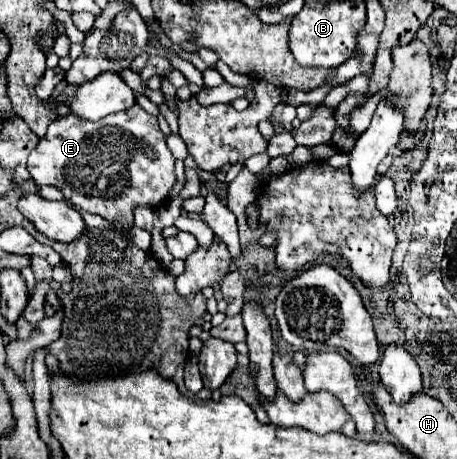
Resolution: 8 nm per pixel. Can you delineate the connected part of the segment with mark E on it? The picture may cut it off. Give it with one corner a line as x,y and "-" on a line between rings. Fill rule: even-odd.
133,105
95,123
79,121
73,115
53,121
29,155
27,167
35,183
57,187
75,209
99,215
111,223
133,225
135,207
157,211
169,201
169,193
177,181
173,163
175,159
157,119
143,107
-
117,131
127,137
117,137

